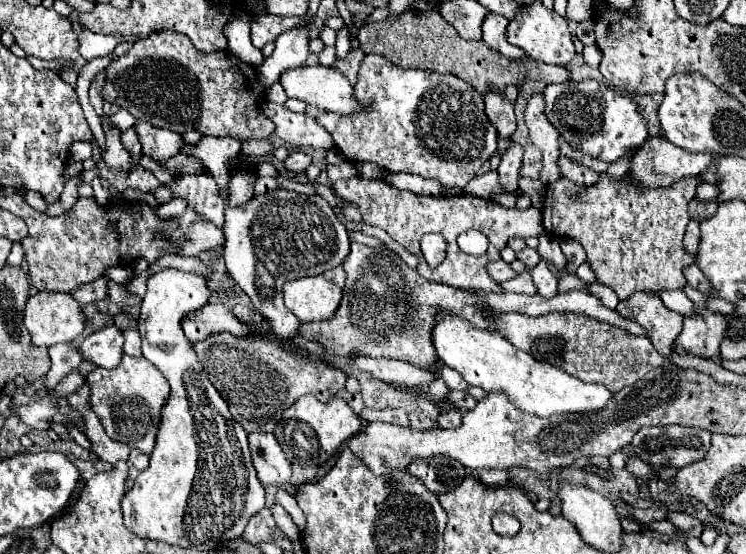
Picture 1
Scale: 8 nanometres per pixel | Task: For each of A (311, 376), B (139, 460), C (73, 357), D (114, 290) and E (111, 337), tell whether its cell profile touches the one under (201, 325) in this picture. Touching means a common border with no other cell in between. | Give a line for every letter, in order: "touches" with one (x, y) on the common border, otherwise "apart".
A: touches (230, 334)
B: apart
C: apart
D: apart
E: apart

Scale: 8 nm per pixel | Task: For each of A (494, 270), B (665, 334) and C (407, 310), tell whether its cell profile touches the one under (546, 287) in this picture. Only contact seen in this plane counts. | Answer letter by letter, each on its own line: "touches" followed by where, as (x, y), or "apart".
A: apart
B: apart
C: touches (545, 298)

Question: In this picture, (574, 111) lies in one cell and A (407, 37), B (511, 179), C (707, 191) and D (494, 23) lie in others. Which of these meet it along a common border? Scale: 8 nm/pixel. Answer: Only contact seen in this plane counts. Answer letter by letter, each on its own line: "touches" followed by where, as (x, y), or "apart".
A: touches (559, 82)
B: apart
C: apart
D: apart

